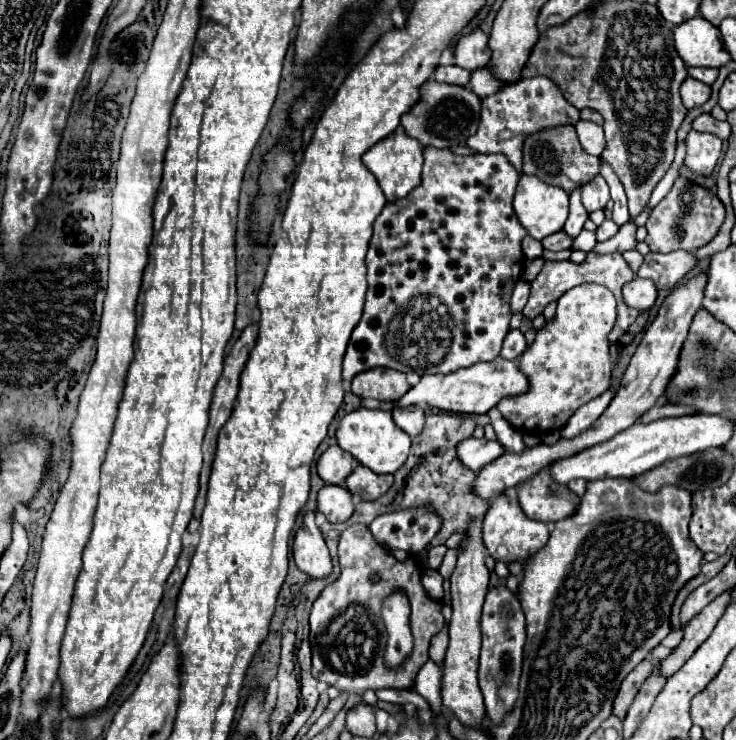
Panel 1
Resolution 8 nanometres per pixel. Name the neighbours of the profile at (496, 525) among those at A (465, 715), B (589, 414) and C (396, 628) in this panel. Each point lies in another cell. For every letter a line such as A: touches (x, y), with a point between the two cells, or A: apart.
A: touches (481, 537)
B: apart
C: apart

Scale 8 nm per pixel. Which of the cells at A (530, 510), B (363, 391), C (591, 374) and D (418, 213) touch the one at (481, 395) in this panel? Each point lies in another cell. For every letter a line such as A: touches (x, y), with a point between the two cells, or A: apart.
A: apart
B: touches (401, 396)
C: touches (518, 393)
D: touches (460, 367)

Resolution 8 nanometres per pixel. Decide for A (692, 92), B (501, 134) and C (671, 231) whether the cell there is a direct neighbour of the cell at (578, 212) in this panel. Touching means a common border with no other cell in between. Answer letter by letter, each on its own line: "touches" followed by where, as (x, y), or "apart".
A: apart
B: apart
C: apart

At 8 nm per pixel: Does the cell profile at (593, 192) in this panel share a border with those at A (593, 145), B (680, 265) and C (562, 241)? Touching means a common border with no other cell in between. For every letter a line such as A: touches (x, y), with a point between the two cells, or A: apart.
A: apart
B: apart
C: apart

